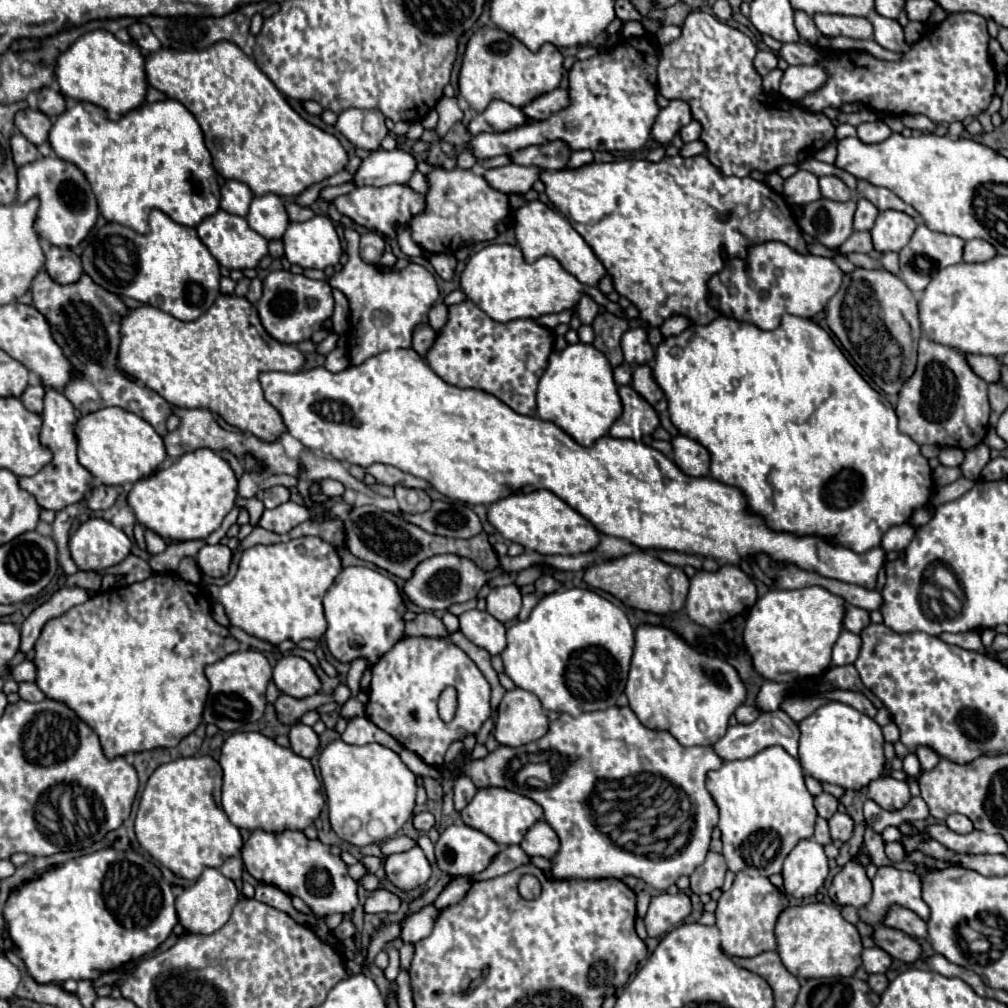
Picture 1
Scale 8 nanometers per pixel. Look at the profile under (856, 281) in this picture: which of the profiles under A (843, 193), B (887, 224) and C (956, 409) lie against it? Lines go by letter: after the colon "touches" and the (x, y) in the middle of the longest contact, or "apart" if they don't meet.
A: apart
B: apart
C: touches (916, 364)

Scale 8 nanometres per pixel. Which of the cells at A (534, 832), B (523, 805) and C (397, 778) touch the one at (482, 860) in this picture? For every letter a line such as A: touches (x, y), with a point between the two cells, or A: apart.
A: apart
B: touches (483, 834)
C: apart

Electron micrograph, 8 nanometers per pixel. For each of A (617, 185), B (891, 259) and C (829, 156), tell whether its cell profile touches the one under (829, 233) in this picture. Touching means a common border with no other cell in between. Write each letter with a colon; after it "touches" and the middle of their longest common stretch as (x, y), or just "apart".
A: touches (800, 230)
B: apart
C: apart

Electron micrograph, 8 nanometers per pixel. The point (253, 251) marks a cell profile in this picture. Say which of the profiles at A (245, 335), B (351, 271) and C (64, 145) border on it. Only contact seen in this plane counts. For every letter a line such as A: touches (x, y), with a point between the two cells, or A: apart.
A: apart
B: apart
C: touches (208, 216)

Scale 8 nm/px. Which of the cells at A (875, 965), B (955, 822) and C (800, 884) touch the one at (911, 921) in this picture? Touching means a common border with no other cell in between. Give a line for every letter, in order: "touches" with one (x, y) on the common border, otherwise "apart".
A: apart
B: apart
C: apart

